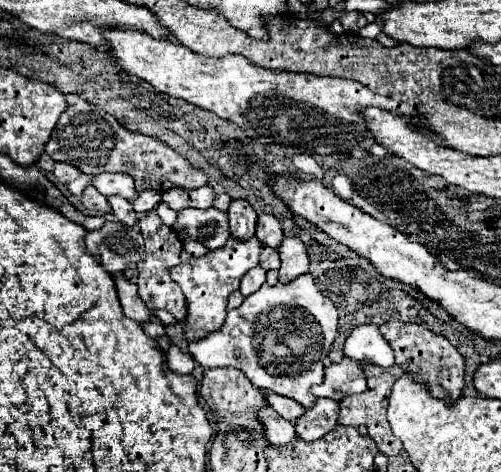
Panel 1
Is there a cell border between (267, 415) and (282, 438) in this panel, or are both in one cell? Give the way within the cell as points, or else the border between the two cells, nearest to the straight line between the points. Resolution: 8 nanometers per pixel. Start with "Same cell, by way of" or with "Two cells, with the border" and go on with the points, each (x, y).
Same cell, by way of (276, 427)

